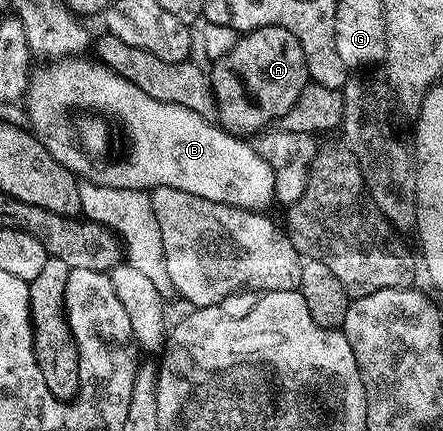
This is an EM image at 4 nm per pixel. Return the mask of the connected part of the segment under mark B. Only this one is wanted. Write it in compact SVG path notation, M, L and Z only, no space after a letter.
M59 58L48 63L51 64L48 68L30 77L25 88L26 123L30 131L43 143L45 150L80 181L117 190L185 190L197 194L197 198L209 198L209 202L248 210L263 210L267 203L272 203L275 175L258 151L247 145L250 143L246 139L234 136L218 123L185 106L151 98L145 90L133 86L133 82L121 78L121 74L98 59L81 59Z

